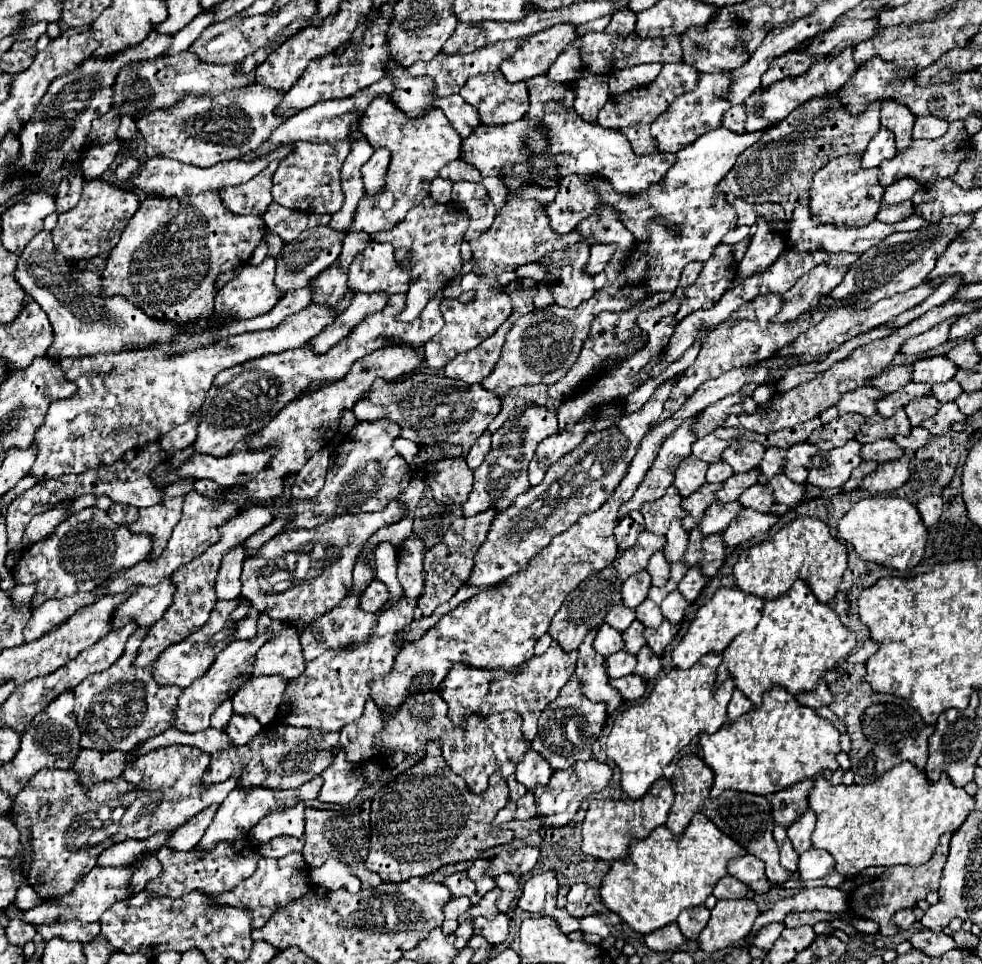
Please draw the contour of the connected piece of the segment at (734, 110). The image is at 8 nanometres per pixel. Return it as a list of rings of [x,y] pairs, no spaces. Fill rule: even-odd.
[[[734,105],[726,111],[722,125],[728,127],[734,133],[744,133],[744,119],[746,119],[746,111],[744,105]]]

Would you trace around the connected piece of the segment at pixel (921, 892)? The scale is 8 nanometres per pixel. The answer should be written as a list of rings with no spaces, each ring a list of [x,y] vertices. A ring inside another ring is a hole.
[[[946,833],[940,837],[940,843],[938,843],[938,849],[934,853],[934,857],[926,863],[926,865],[920,865],[920,867],[910,867],[910,865],[896,865],[896,867],[886,867],[884,875],[878,877],[878,879],[872,879],[860,887],[856,887],[852,893],[850,893],[850,899],[848,899],[848,905],[850,909],[858,915],[858,917],[864,917],[864,919],[872,919],[880,925],[880,933],[882,935],[896,935],[898,933],[898,925],[894,923],[894,913],[900,911],[900,909],[906,909],[906,907],[914,907],[916,905],[916,899],[924,899],[926,893],[930,891],[936,891],[940,887],[940,875],[944,871],[944,863],[946,863],[946,857],[948,857],[948,847],[950,847],[950,837],[952,833]]]

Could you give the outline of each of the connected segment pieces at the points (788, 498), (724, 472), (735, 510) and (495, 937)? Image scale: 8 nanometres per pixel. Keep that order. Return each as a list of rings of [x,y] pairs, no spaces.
[[[784,473],[774,475],[766,485],[774,489],[774,497],[776,497],[776,501],[778,501],[780,505],[794,507],[796,503],[800,503],[800,501],[806,499],[806,489],[804,489],[804,485],[792,483]]]
[[[718,461],[718,463],[712,463],[710,469],[708,469],[708,483],[724,483],[726,479],[730,479],[730,475],[734,475],[732,467],[728,467],[728,463],[724,461]]]
[[[714,501],[706,515],[702,517],[702,521],[698,523],[698,529],[704,533],[704,535],[710,535],[710,533],[722,533],[728,523],[732,523],[732,519],[736,519],[736,515],[742,511],[744,507],[734,501],[734,503],[722,503],[722,501]]]
[[[502,913],[492,921],[478,917],[474,919],[474,933],[482,935],[490,945],[500,945],[508,937],[508,917]]]

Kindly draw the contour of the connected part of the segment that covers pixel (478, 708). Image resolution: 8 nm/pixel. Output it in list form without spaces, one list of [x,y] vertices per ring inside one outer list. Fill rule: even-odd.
[[[552,641],[548,651],[540,657],[532,657],[528,663],[512,669],[512,671],[482,671],[472,669],[464,665],[452,667],[452,671],[446,675],[444,683],[440,685],[440,695],[448,703],[448,715],[452,723],[460,725],[464,717],[478,715],[488,717],[492,713],[502,711],[516,711],[522,717],[522,735],[524,739],[532,741],[536,737],[536,723],[540,713],[546,709],[550,701],[554,701],[560,693],[560,689],[570,681],[574,667],[576,667],[576,651],[566,653],[560,645]]]

